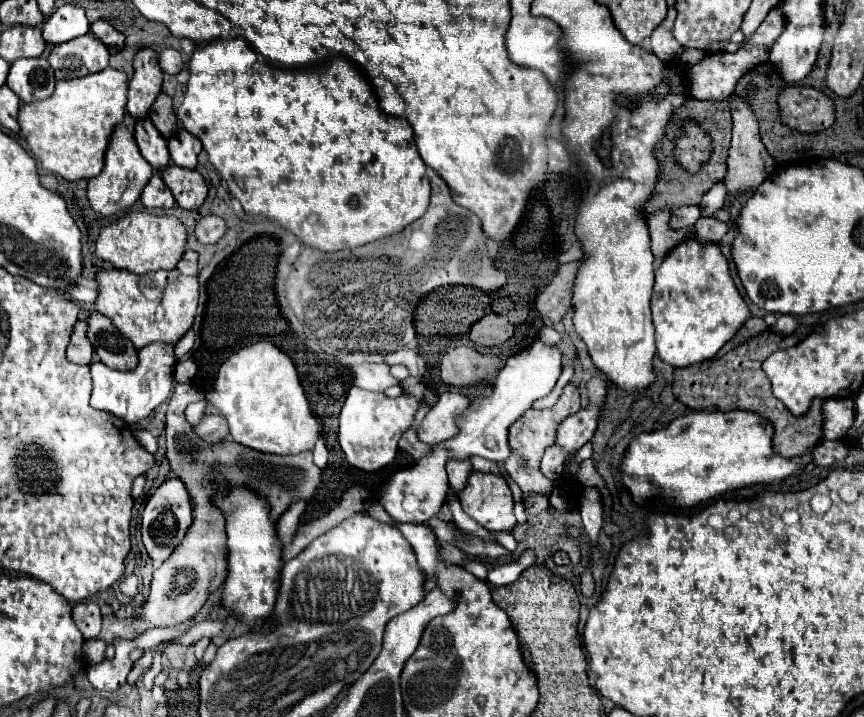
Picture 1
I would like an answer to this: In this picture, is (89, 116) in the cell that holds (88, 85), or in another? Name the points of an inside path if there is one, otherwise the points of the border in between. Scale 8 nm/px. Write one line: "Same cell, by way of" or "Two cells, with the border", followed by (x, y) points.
Same cell, by way of (96, 100)

